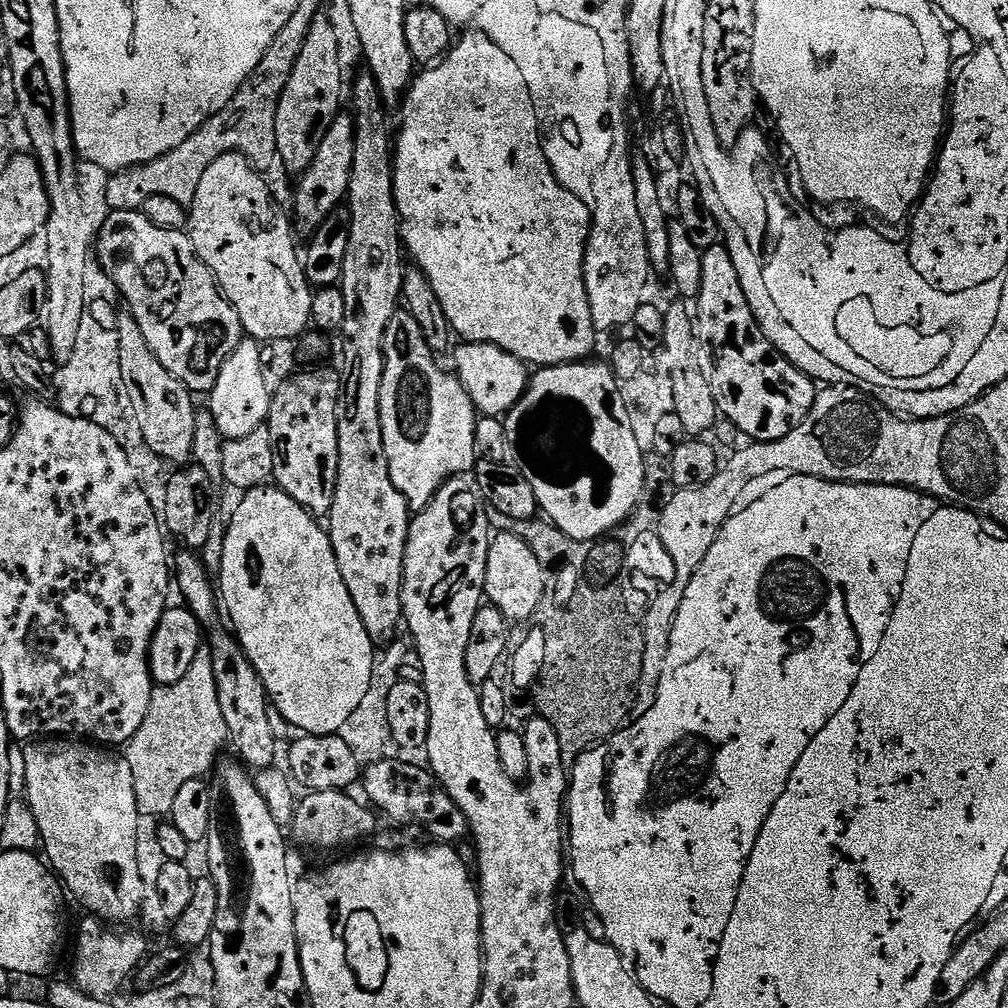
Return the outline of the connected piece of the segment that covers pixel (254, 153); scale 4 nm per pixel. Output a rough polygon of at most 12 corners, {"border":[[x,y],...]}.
{"border":[[287,21],[222,110],[170,154],[115,173],[108,208],[190,206],[241,152],[277,163],[279,99],[312,25]]}

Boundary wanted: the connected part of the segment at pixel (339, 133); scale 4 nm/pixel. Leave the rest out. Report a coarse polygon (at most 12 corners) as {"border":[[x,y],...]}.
{"border":[[339,114],[299,173],[294,228],[312,238],[345,203],[356,122]]}

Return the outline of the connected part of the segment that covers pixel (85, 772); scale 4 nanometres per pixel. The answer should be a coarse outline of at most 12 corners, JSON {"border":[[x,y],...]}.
{"border":[[76,738],[24,748],[42,852],[93,917],[141,915],[134,774]]}

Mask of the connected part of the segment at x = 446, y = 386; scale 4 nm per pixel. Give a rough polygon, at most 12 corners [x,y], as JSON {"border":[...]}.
{"border":[[384,338],[382,438],[425,508],[475,469],[478,409],[417,342]]}

